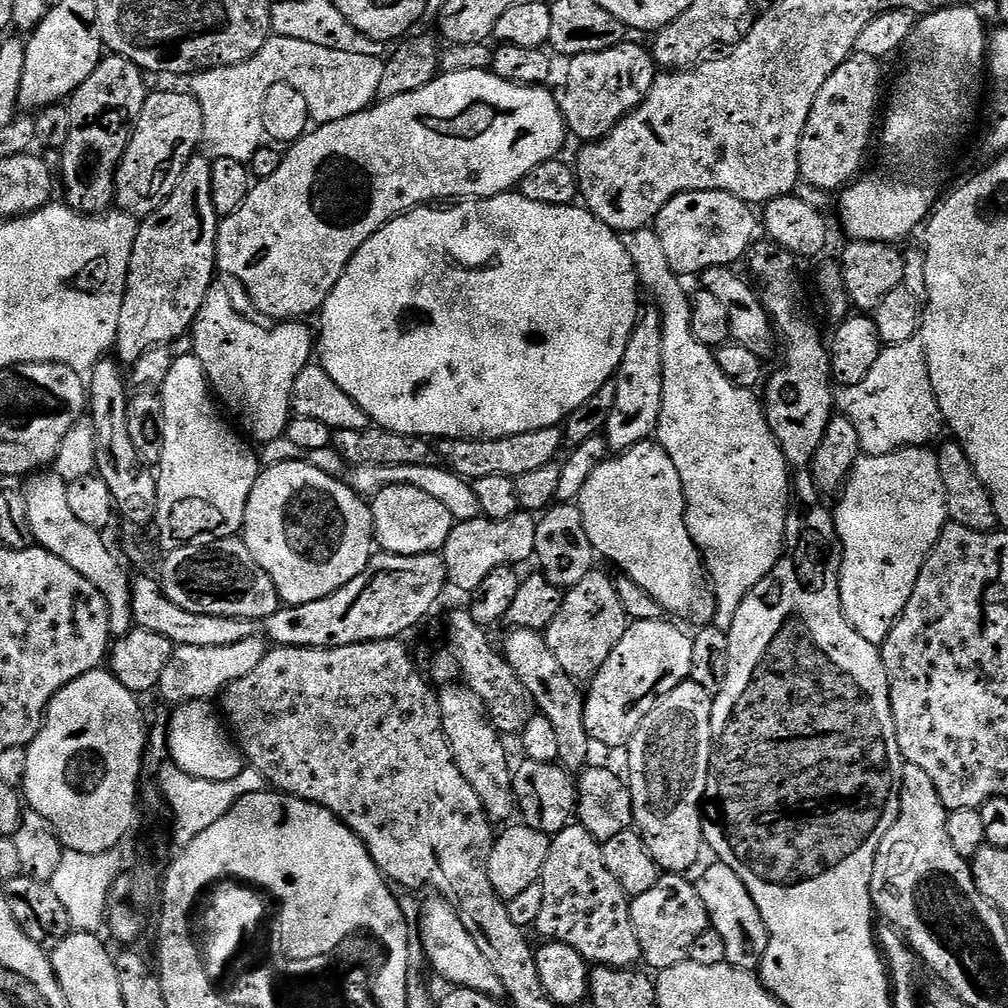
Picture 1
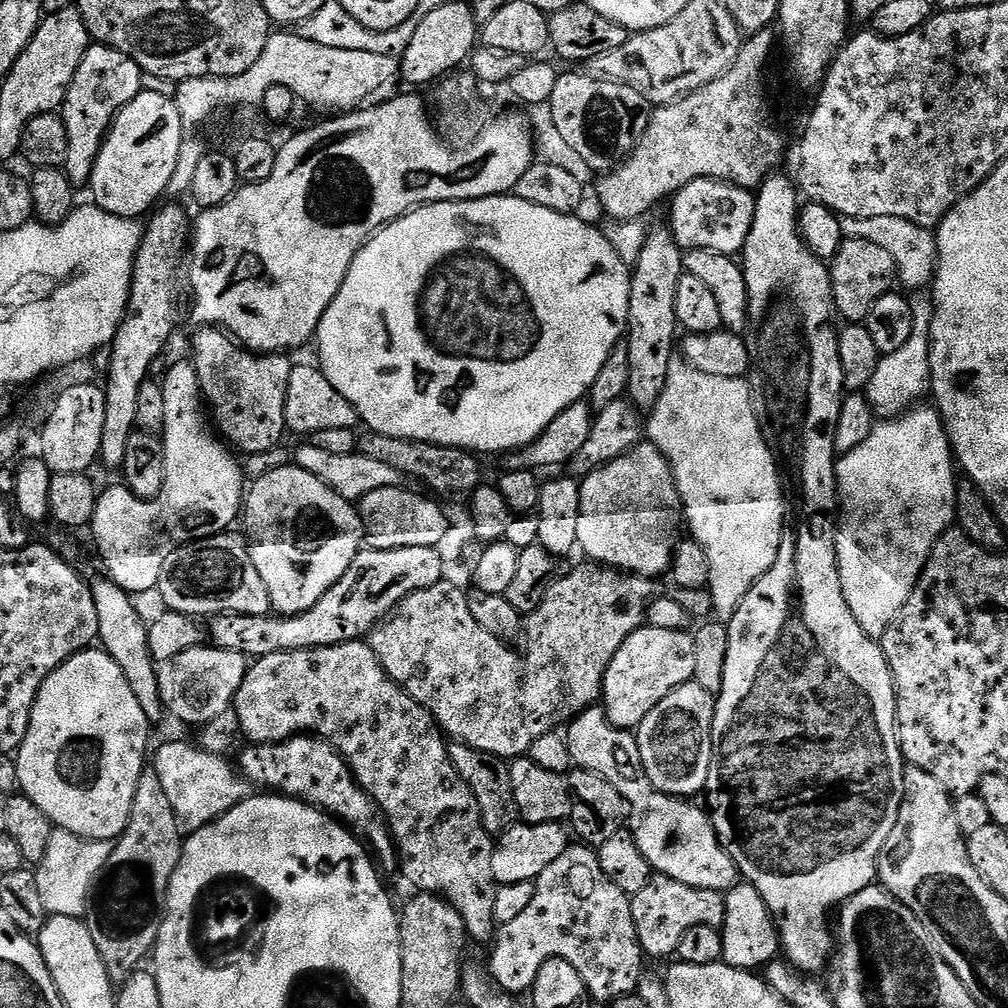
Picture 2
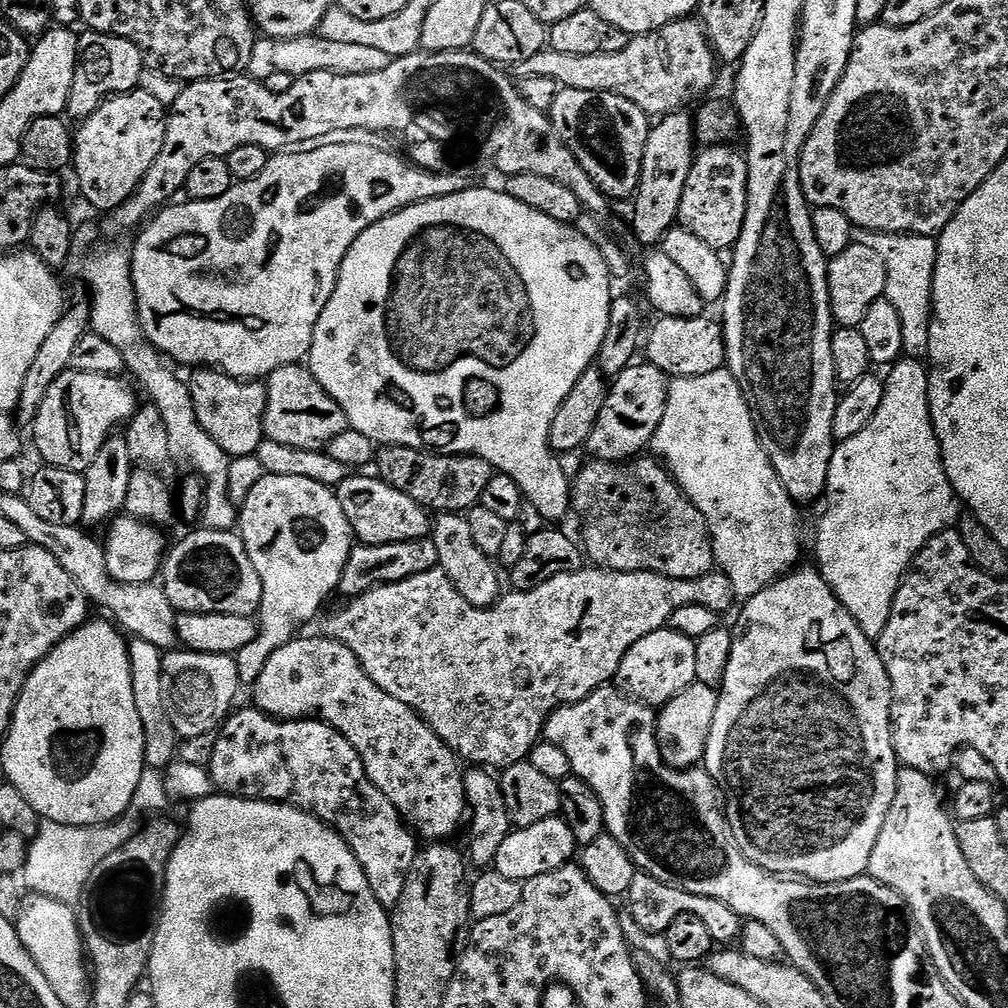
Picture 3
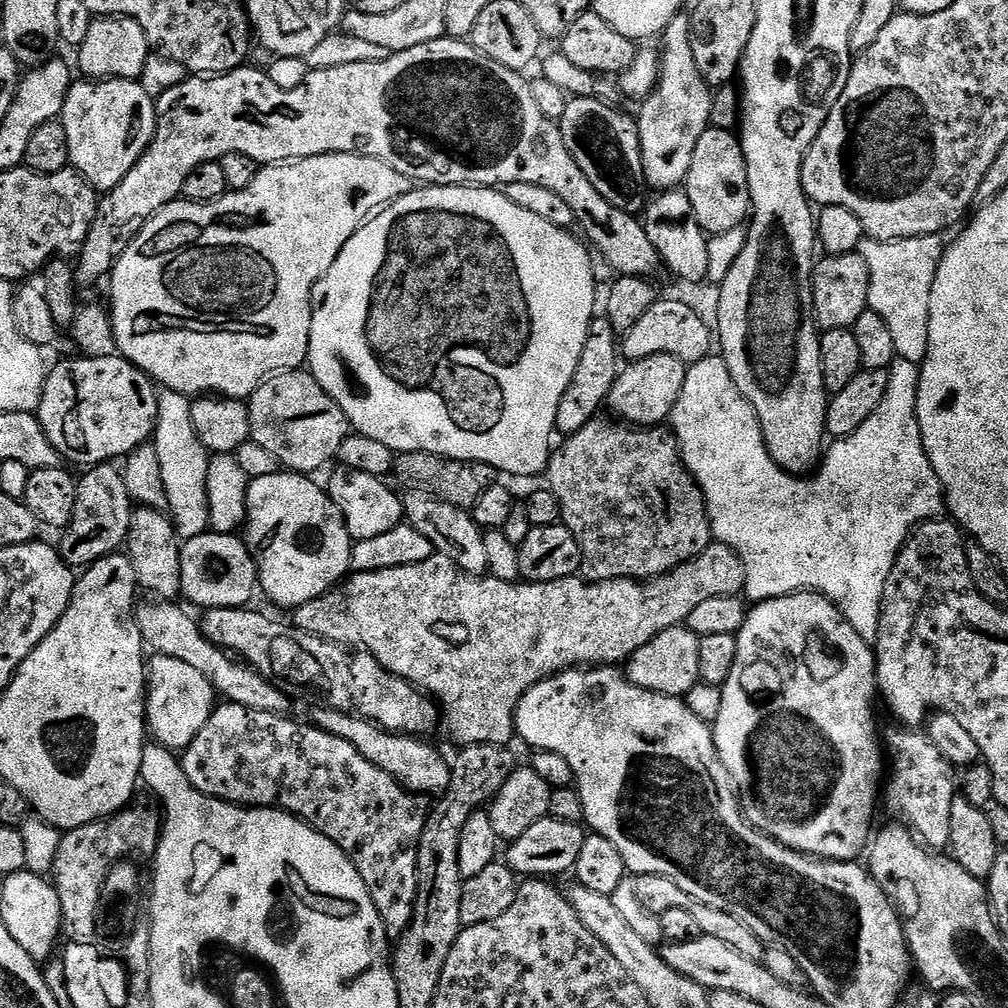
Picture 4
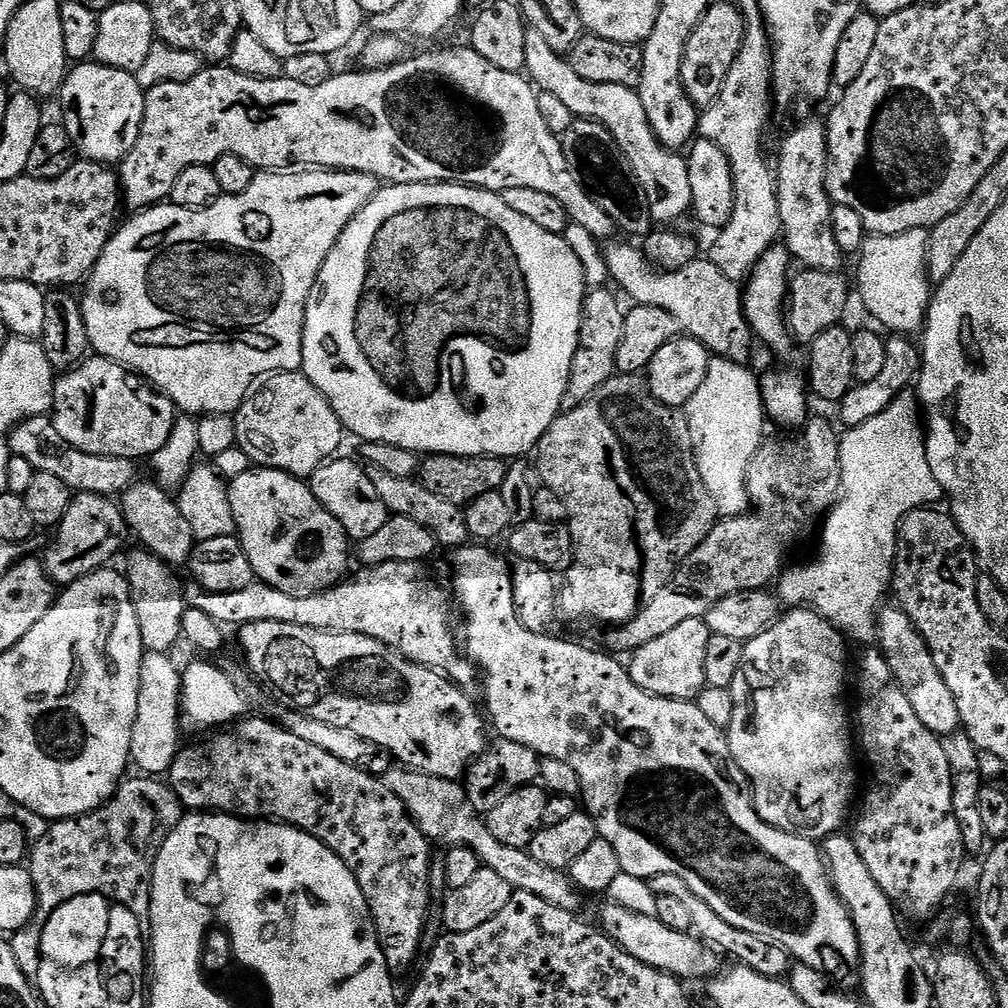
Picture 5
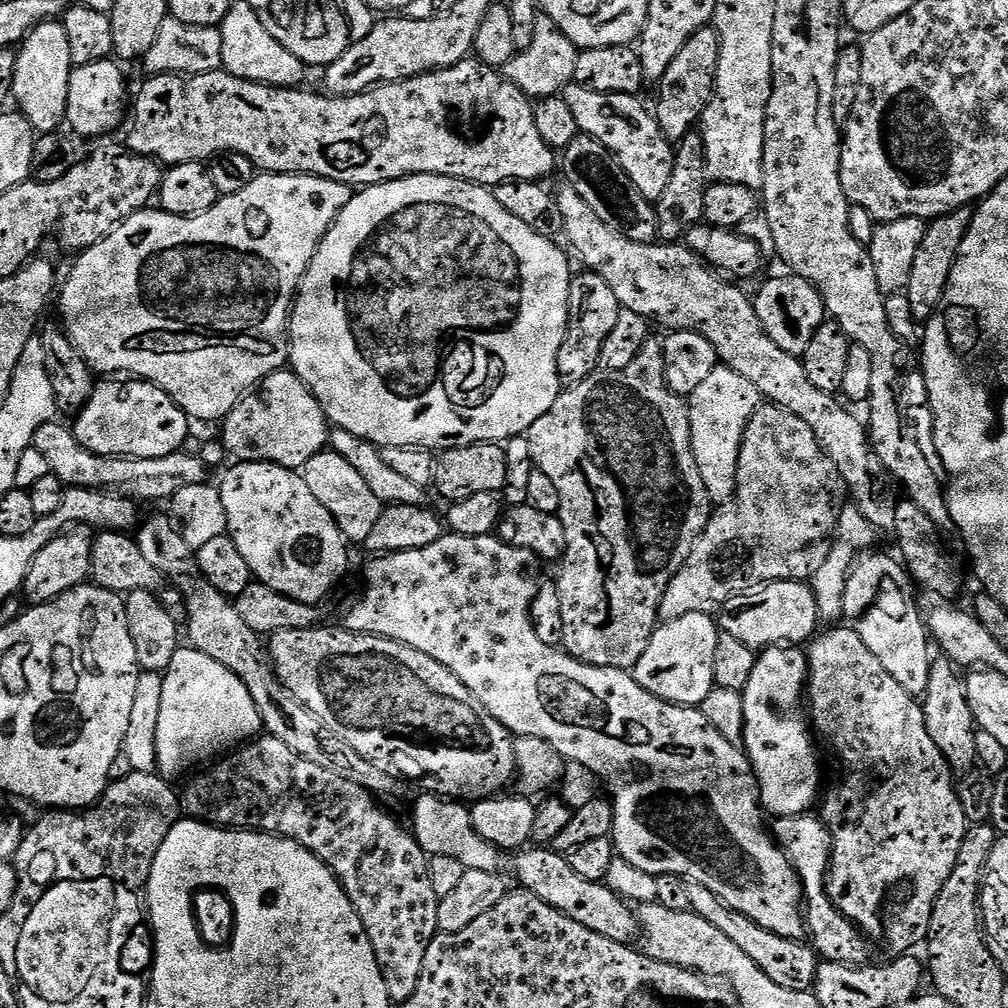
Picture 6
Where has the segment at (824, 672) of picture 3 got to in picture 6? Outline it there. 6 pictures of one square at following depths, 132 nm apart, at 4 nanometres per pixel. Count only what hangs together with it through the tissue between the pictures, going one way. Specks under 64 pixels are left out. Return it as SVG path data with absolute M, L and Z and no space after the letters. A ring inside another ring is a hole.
M799 647L765 648L757 655L754 674L744 687L743 751L752 763L752 771L760 790L760 803L769 817L802 816L813 811L812 803L819 801L820 760L812 745L810 728L790 713L799 704L808 683L808 657Z

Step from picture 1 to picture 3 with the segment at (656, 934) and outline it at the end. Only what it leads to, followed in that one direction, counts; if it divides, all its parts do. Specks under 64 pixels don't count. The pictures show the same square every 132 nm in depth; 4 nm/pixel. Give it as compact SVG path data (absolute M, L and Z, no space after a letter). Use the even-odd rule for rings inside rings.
M637 871L634 882L630 882L626 903L627 915L632 916L634 922L638 922L638 926L642 926L642 930L647 932L662 934L670 926L670 922L678 918L678 914L695 914L702 918L702 922L706 922L717 945L732 946L740 939L742 917L734 910L730 910L726 902L718 902L718 898L706 898L702 894L690 894L685 888L675 888L673 884L654 878L649 872Z

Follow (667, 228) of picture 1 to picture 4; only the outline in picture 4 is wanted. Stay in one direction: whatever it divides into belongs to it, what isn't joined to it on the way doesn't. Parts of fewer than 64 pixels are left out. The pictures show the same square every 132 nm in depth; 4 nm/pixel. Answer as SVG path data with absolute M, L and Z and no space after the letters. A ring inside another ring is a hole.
M710 126L706 129L702 138L698 138L698 146L690 162L690 174L684 179L682 188L690 198L690 206L694 206L698 226L709 237L741 227L749 219L752 195L739 135L727 128Z

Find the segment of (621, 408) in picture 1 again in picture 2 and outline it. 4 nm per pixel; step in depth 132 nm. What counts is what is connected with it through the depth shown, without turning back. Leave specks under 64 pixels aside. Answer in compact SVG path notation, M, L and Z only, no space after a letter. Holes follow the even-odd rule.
M653 227L642 246L638 262L632 268L630 282L630 314L626 333L630 382L626 396L637 409L651 410L658 402L658 398L662 398L662 390L666 386L666 374L678 348L674 298L678 298L678 282L684 275L686 275L684 252L679 242L672 237L671 227Z

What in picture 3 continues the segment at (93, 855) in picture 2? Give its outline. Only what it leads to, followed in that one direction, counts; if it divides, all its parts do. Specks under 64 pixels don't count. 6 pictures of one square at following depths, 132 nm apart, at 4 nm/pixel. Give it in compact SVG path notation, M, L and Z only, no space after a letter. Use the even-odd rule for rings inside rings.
M146 766L127 811L108 824L78 827L43 819L38 834L29 843L27 864L22 873L25 889L35 895L54 898L63 904L77 905L93 870L134 837L145 823L146 817L165 813L164 810L171 806L172 799L167 794L164 775L161 769Z

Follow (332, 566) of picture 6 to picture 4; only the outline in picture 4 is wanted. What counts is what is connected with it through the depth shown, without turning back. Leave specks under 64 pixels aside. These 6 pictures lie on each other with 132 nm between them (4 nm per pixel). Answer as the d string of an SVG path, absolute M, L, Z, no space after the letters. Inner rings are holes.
M281 470L266 478L251 481L248 486L246 543L256 561L258 584L278 607L287 610L295 610L337 587L349 575L352 566L354 541L346 530L346 522L327 491L312 480L315 479L298 472Z

